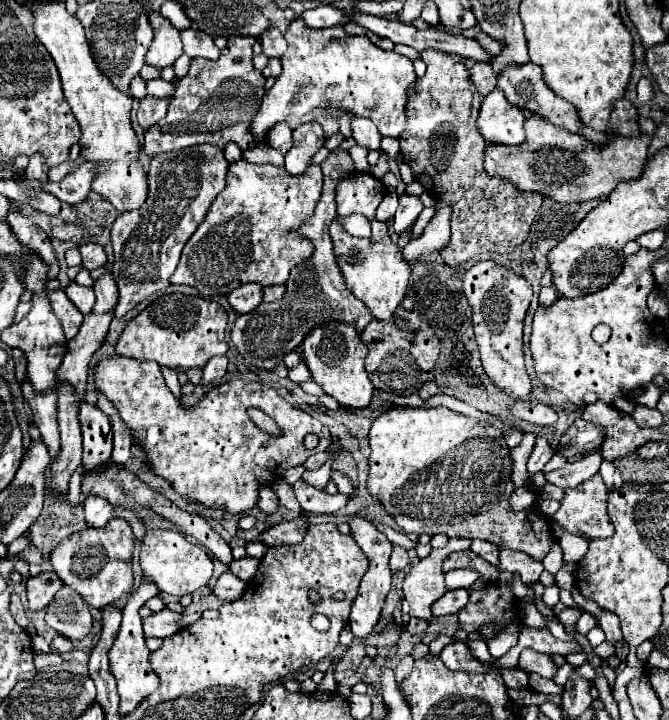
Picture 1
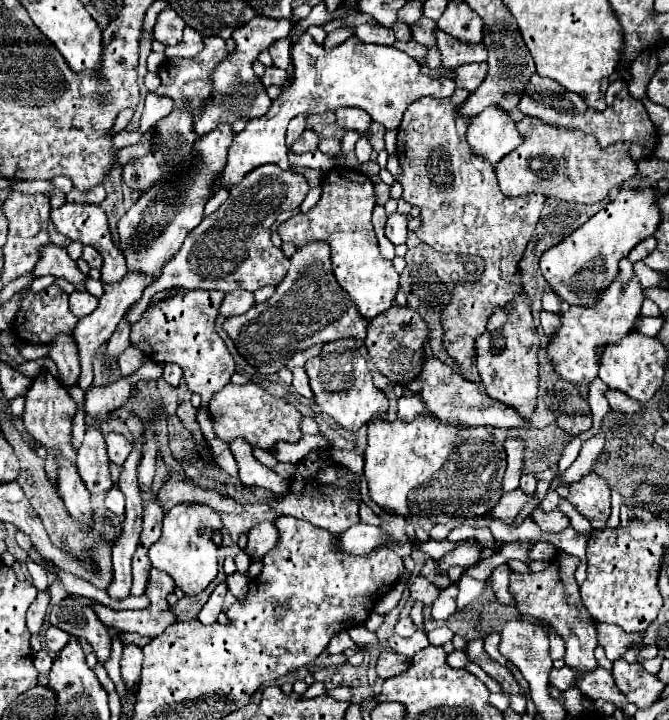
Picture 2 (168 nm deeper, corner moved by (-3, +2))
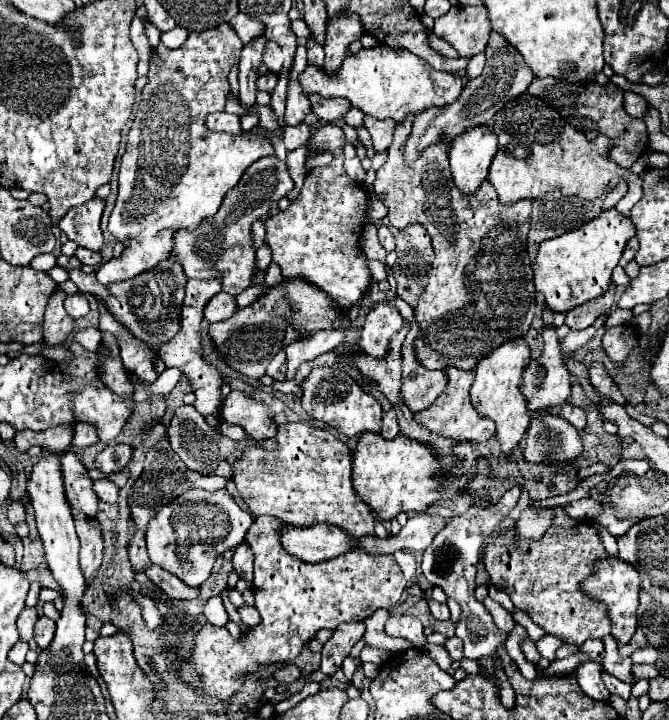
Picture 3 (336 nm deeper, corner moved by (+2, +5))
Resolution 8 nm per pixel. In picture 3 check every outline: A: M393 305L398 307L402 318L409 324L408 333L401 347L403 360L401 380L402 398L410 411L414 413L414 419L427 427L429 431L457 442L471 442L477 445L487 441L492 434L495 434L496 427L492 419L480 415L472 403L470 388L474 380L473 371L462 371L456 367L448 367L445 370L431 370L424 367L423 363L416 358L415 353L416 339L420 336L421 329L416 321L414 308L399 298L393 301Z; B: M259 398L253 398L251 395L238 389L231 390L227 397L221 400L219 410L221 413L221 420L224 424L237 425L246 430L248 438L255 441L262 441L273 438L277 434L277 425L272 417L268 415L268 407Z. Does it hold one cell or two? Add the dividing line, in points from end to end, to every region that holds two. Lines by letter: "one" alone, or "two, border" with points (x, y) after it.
A: two, border (445, 370), (447, 382), (444, 388), (429, 406), (414, 414)
B: one

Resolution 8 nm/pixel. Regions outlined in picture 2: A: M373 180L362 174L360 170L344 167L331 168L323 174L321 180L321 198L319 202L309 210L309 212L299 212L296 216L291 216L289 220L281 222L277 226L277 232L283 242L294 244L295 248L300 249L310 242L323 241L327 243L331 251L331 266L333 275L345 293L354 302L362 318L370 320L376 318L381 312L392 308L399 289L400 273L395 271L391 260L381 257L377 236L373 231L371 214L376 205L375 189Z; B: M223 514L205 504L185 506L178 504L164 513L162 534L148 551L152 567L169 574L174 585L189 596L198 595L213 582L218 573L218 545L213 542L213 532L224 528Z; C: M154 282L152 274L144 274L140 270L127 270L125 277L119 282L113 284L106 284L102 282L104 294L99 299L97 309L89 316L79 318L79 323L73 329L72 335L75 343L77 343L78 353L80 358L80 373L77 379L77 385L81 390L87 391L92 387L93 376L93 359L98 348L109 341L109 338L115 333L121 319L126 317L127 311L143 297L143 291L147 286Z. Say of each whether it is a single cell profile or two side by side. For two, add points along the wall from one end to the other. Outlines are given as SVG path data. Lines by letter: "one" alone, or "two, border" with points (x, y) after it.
A: one
B: one
C: one

